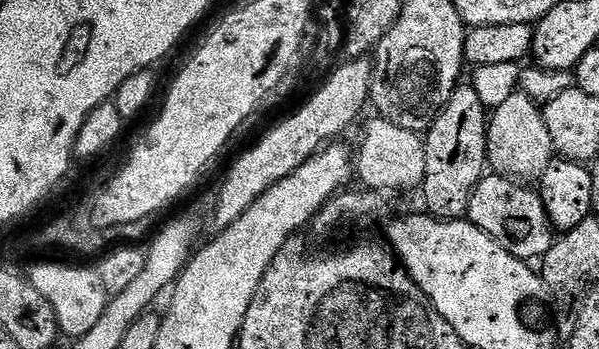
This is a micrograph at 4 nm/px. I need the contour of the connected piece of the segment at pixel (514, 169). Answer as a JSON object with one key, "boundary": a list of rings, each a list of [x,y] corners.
{"boundary":[[[518,89],[503,105],[492,108],[489,118],[489,132],[487,133],[487,160],[488,166],[498,175],[507,175],[510,179],[518,181],[537,181],[555,158],[551,145],[551,133],[547,133],[545,116],[542,108],[529,95],[524,95],[524,90]]]}

